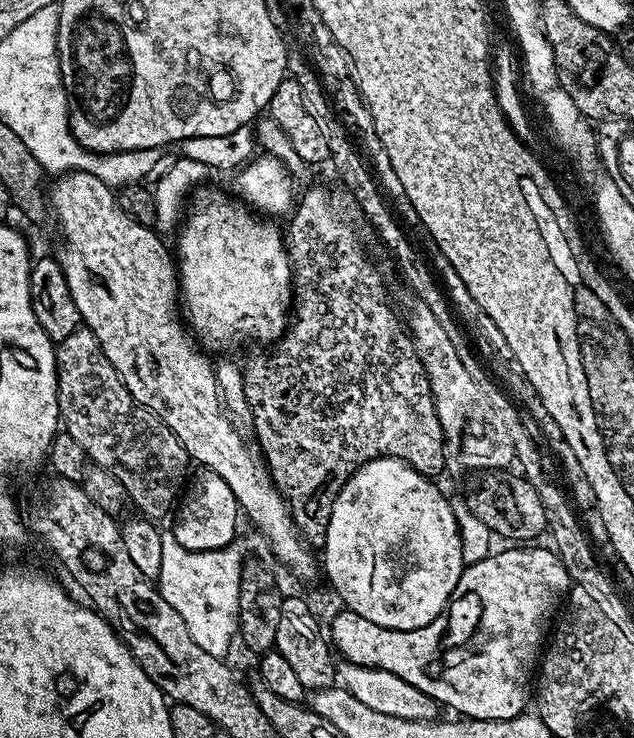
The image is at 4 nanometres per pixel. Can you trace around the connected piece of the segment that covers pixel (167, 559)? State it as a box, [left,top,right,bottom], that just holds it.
[158,542,246,657]

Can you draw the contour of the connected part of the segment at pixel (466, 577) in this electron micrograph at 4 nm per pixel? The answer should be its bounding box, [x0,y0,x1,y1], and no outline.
[330,546,570,720]

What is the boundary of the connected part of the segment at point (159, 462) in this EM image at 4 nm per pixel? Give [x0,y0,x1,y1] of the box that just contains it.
[55,328,190,522]

